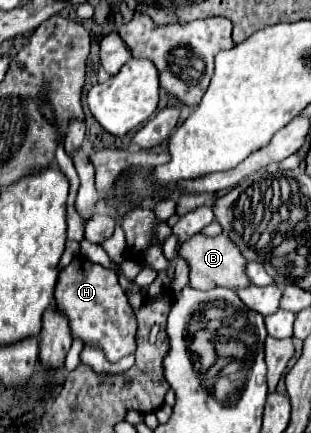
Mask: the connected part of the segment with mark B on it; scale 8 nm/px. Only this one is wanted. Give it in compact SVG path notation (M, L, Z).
M197 233L181 245L179 255L189 261L189 267L191 267L189 277L191 277L191 287L193 289L209 291L209 289L215 289L215 287L229 287L229 289L237 291L237 289L243 289L243 287L251 285L251 281L245 273L247 259L241 255L237 245L233 245L233 241L229 241L229 237L225 237L225 235L207 237L203 233Z

